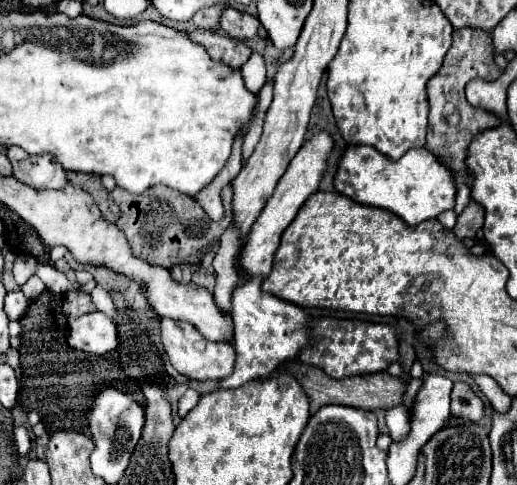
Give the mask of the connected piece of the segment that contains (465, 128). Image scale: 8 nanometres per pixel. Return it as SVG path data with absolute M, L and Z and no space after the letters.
M459 29L459 31L455 31L453 45L443 59L441 69L427 83L431 111L429 111L429 129L427 129L427 145L425 147L433 155L439 155L447 163L451 163L451 167L455 171L459 171L459 175L465 179L467 185L471 183L471 179L467 175L467 167L463 167L465 165L463 157L467 155L467 145L473 141L473 137L477 133L497 127L499 117L491 115L489 111L469 105L465 99L465 85L475 77L481 77L485 81L495 81L499 75L501 75L501 69L495 65L493 51L491 51L491 35L487 31L479 31L479 29Z

